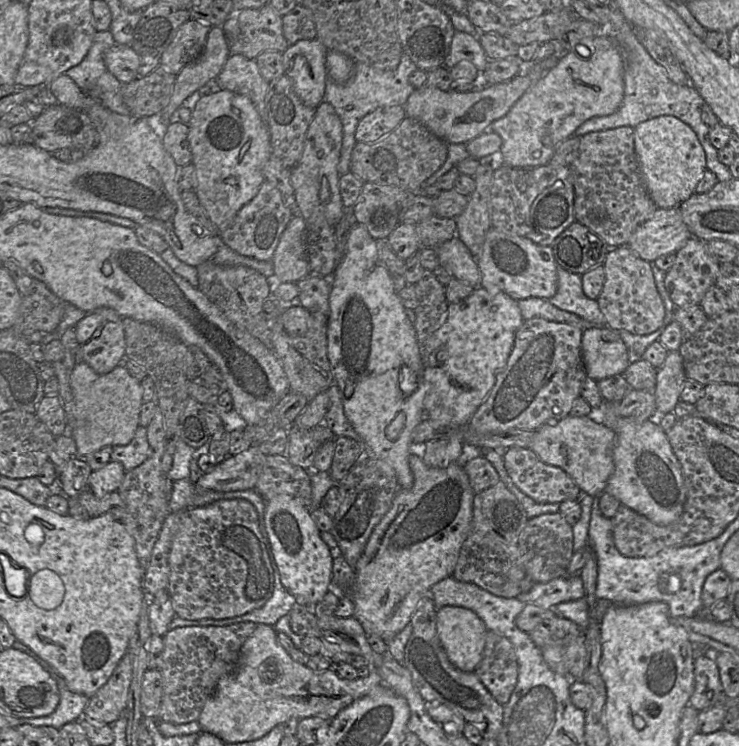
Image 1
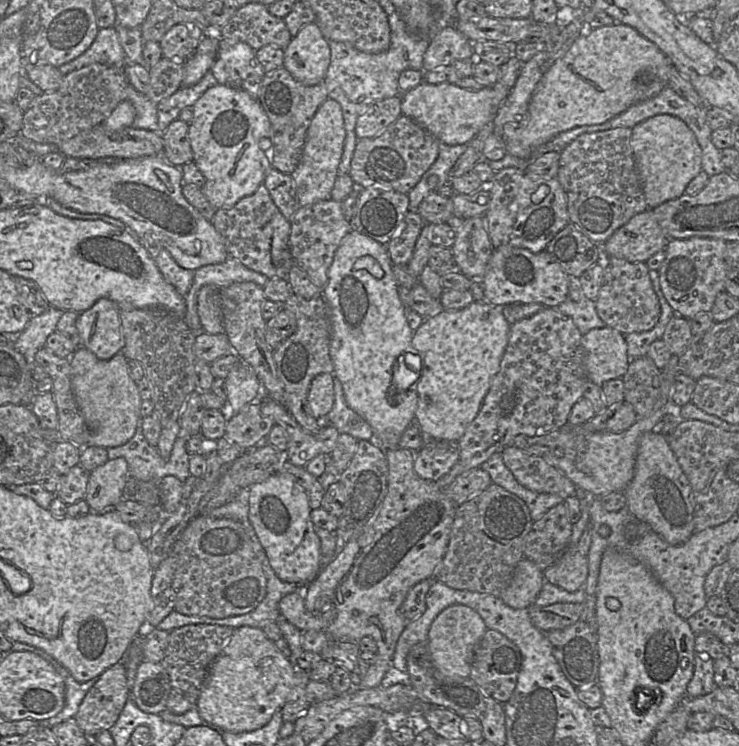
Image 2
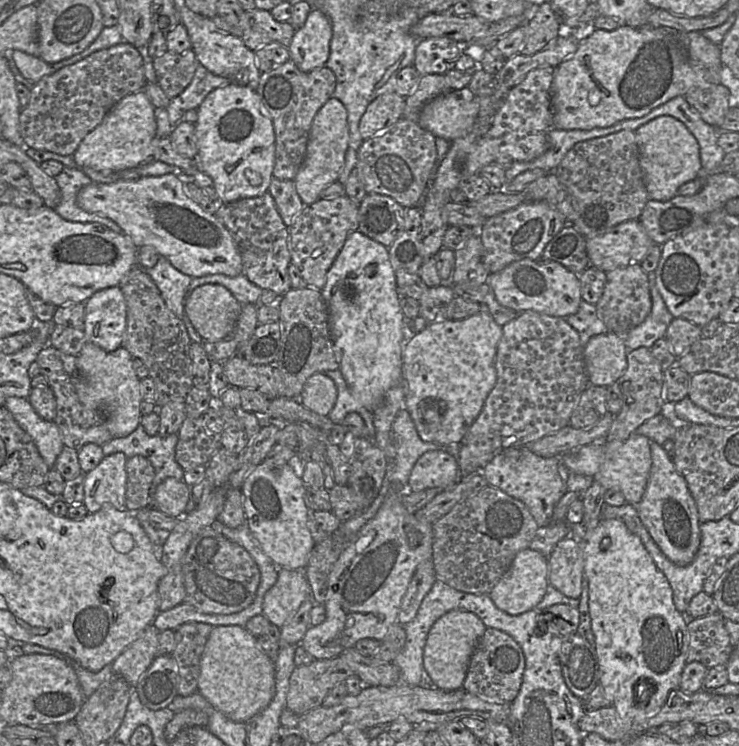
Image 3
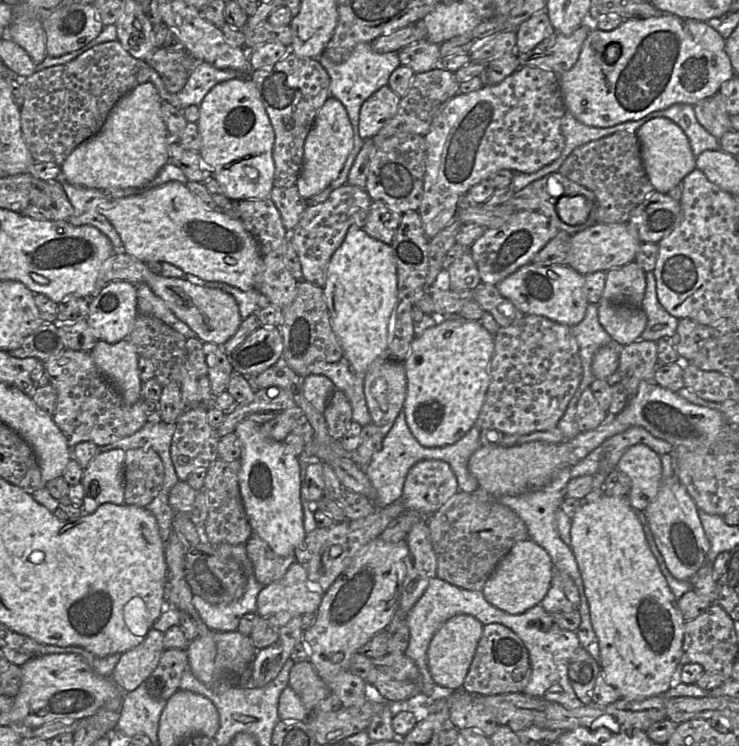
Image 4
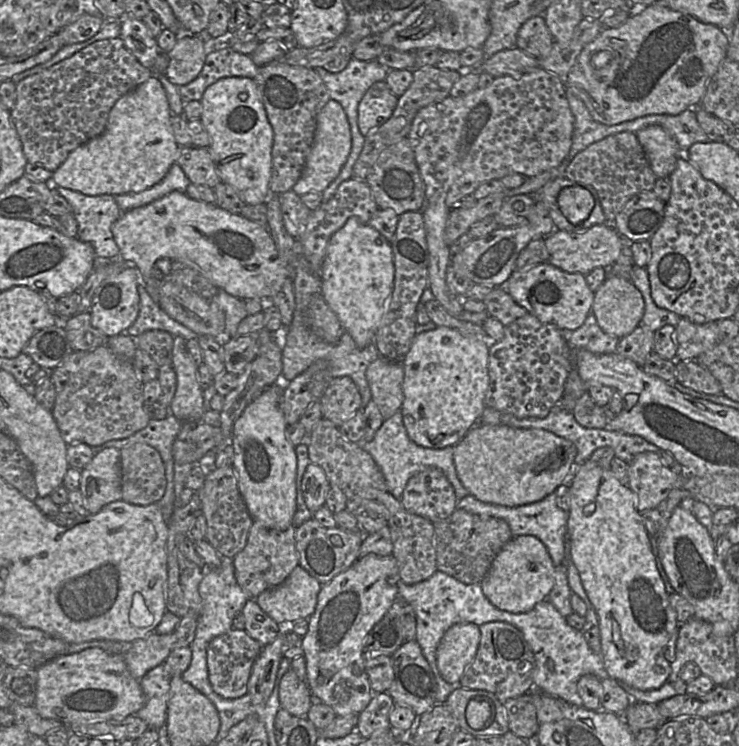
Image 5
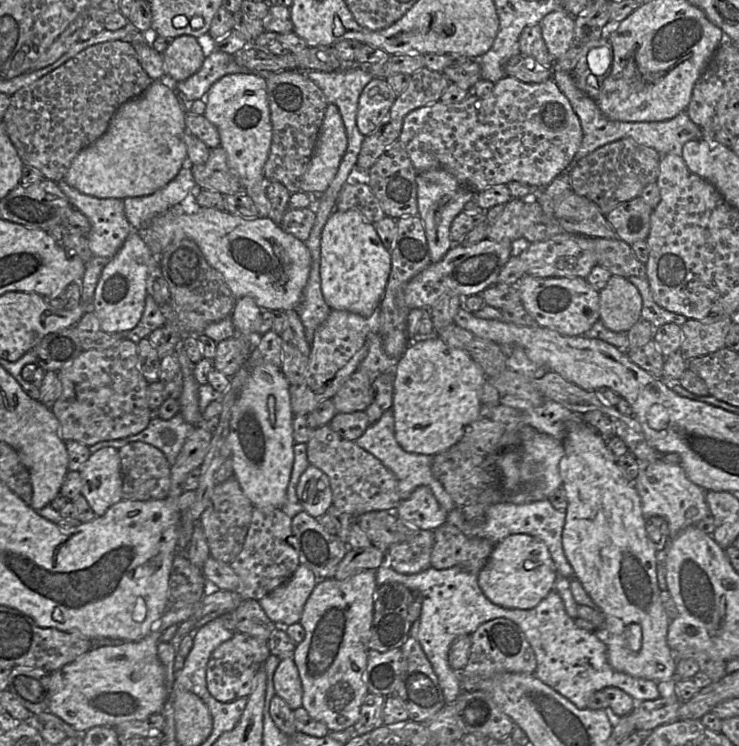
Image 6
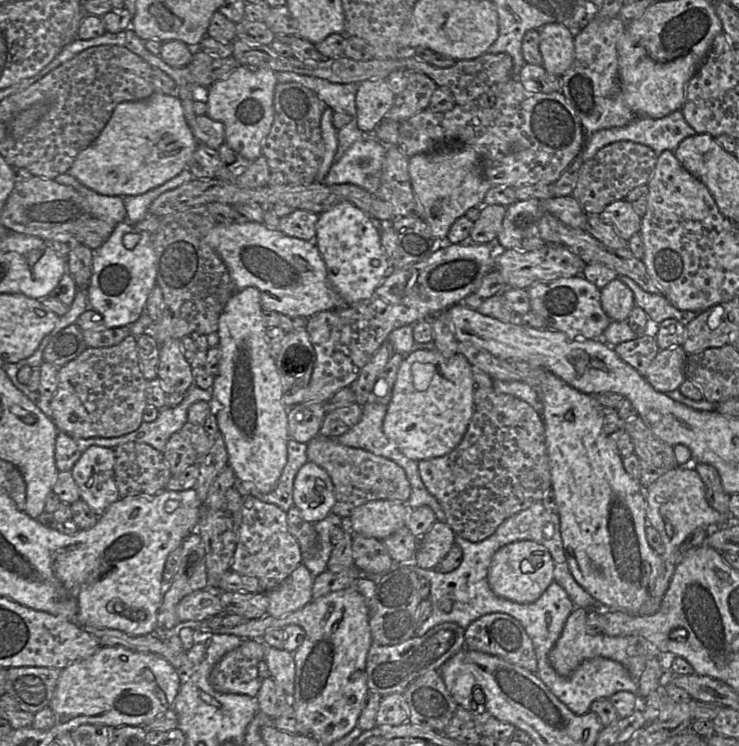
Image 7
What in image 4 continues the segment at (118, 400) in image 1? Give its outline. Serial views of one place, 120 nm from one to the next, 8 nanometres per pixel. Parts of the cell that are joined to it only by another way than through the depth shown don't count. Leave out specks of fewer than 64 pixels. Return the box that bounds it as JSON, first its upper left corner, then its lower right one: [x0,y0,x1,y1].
[90,339,142,405]

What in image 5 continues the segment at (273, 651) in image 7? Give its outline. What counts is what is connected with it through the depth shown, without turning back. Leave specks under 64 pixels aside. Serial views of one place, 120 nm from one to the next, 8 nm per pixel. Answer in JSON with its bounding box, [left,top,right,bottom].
[278,668,315,717]

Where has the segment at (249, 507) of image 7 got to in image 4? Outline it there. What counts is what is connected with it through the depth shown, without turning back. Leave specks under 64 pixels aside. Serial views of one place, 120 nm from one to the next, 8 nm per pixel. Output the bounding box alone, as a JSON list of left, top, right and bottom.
[245,531,296,586]

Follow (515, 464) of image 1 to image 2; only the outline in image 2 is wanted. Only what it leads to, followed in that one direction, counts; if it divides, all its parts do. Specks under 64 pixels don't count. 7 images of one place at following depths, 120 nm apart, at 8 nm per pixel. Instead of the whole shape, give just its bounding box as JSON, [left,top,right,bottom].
[501,446,578,499]

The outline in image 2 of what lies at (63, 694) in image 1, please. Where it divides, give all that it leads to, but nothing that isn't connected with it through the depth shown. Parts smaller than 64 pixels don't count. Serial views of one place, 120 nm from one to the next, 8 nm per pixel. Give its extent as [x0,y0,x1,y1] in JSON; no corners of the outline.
[13,642,99,728]

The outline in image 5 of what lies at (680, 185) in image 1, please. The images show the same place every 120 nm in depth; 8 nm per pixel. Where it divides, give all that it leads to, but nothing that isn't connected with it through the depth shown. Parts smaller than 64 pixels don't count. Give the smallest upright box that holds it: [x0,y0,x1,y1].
[636,125,681,178]

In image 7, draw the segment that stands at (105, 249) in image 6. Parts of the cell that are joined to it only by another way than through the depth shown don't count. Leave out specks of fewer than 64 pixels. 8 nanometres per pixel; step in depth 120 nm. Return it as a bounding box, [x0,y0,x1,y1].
[54,173,126,227]

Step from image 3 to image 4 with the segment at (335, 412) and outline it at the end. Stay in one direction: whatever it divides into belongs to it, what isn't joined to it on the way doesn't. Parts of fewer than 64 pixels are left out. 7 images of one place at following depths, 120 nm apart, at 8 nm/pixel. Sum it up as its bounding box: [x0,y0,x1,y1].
[305,357,372,427]

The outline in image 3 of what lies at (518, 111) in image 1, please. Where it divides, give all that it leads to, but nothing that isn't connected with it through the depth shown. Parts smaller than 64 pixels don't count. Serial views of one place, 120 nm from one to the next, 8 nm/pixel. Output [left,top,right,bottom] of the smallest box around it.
[551,24,723,130]

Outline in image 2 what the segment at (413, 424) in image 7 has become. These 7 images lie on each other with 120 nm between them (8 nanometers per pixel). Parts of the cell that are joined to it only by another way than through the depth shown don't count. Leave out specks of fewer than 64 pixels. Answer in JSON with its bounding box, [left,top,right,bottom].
[410,301,511,443]

